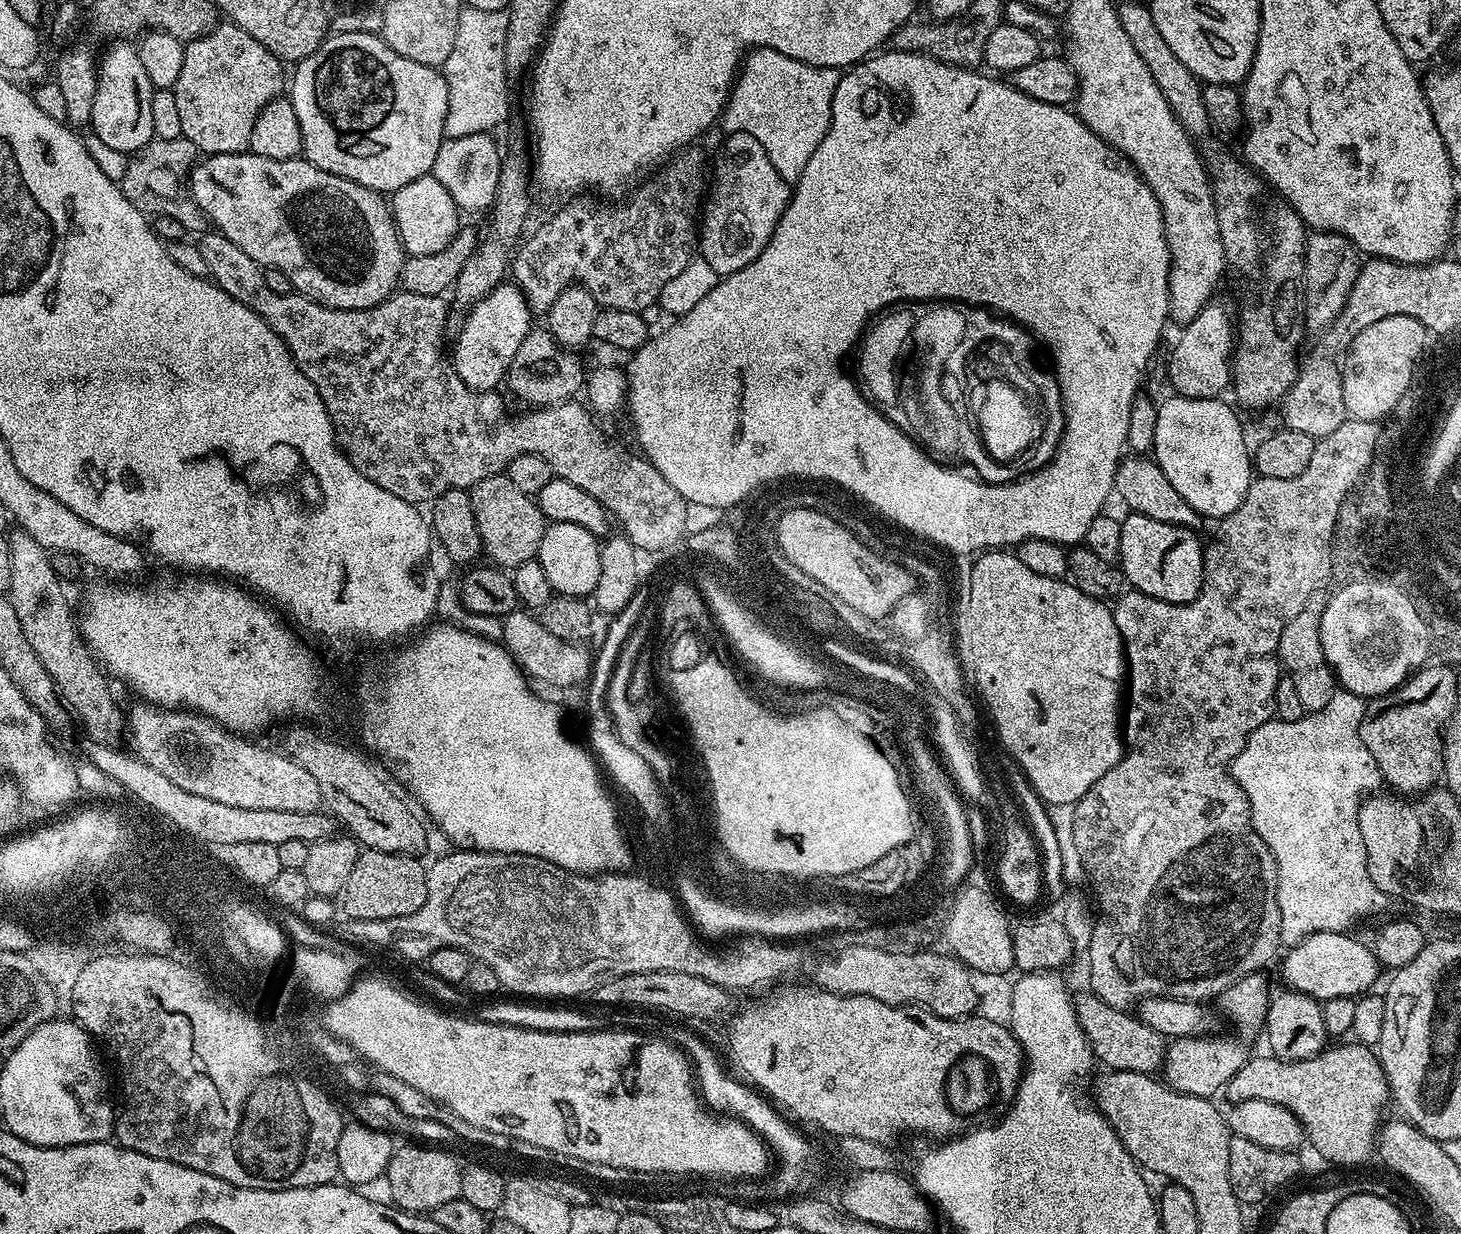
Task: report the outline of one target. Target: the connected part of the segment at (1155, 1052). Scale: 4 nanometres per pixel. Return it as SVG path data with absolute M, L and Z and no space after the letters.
M1095 994L1075 997L1078 1022L1086 1034L1088 1044L1092 1047L1093 1057L1100 1060L1108 1070L1121 1072L1147 1072L1156 1074L1164 1068L1164 1055L1168 1053L1169 1041L1158 1030L1150 1030L1146 1022L1142 1022L1139 1015L1123 1008L1106 1006Z

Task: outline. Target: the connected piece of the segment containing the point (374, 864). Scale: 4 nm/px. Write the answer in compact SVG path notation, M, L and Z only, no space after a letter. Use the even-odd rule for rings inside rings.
M373 848L361 851L358 862L354 862L354 871L346 881L342 893L342 912L353 920L381 920L382 918L402 918L414 914L414 910L426 902L428 873L425 865L414 856L386 854Z

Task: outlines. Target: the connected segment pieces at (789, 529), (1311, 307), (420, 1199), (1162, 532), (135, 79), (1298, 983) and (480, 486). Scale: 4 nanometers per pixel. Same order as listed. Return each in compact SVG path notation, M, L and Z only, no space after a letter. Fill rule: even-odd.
M814 509L787 515L785 521L781 523L780 531L776 533L776 542L781 554L785 555L794 566L798 566L803 573L826 586L826 590L834 590L834 594L838 594L838 598L842 598L848 606L854 606L854 610L858 610L858 614L862 614L865 621L883 621L887 609L891 607L899 609L900 603L908 600L911 590L908 577L912 572L907 567L903 568L903 563L892 558L883 560L881 557L883 555L876 550L868 556L868 552L860 549L860 544L851 541L848 529L842 527L832 517L820 517Z
M1313 231L1304 246L1304 274L1302 277L1302 296L1306 303L1304 309L1304 331L1309 337L1319 338L1335 322L1344 309L1346 298L1360 273L1361 253L1345 236L1336 232Z
M408 1144L405 1148L397 1147L388 1163L386 1181L388 1192L392 1195L391 1203L401 1208L404 1214L430 1214L446 1202L460 1199L462 1190L462 1164L459 1164L448 1152L439 1152L436 1148L419 1148Z
M1137 512L1120 520L1122 530L1122 554L1118 565L1123 579L1132 584L1135 591L1150 594L1162 602L1189 603L1204 585L1205 545L1200 545L1197 534L1191 528L1183 528L1170 522L1158 522Z
M116 42L113 48L108 48L98 60L98 71L96 73L96 93L94 94L94 106L92 107L91 131L111 146L113 150L125 154L131 154L146 146L154 138L154 118L150 115L150 102L154 91L150 78L146 75L146 69L138 58L135 47L128 42Z
M1347 931L1319 932L1291 945L1287 949L1289 952L1283 953L1284 965L1280 968L1288 983L1285 985L1293 992L1301 992L1321 1002L1330 998L1359 998L1365 995L1371 989L1368 987L1382 975L1382 969L1371 947L1348 935L1352 934Z
M506 474L482 478L470 489L472 505L474 506L474 522L478 526L478 534L482 545L482 552L485 557L489 556L493 565L505 570L517 568L522 562L530 562L536 559L538 546L542 546L542 534L546 534L549 521L544 519L542 510L536 505L533 497L527 496Z

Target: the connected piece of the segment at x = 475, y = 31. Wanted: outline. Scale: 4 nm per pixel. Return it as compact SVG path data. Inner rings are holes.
M468 5L461 7L458 30L454 47L446 58L440 71L447 86L447 114L444 122L444 135L447 138L468 136L476 133L489 133L497 124L502 123L508 114L508 88L505 84L508 71L505 66L506 30L509 29L507 9L488 11L475 9Z

